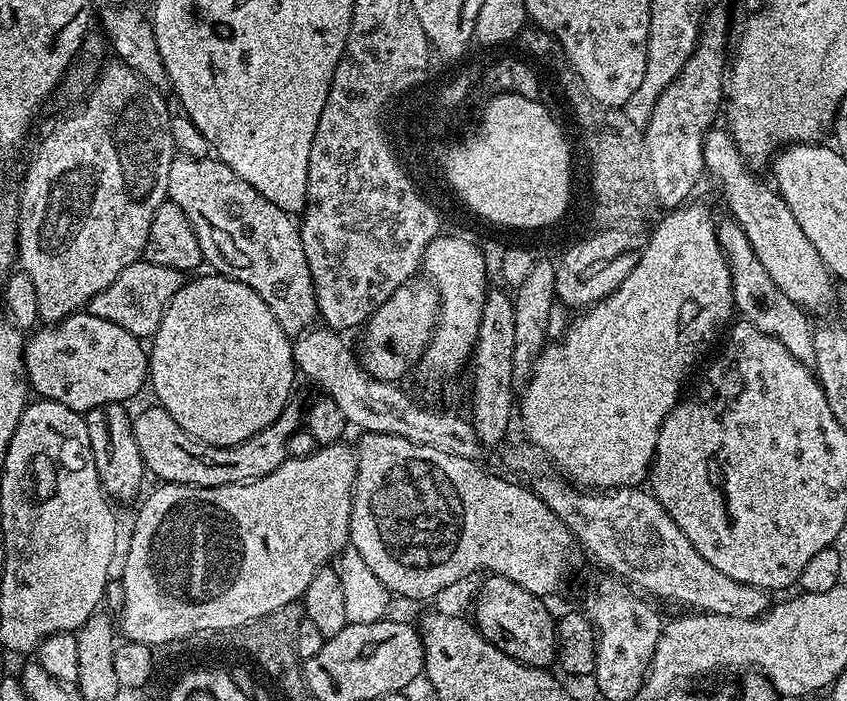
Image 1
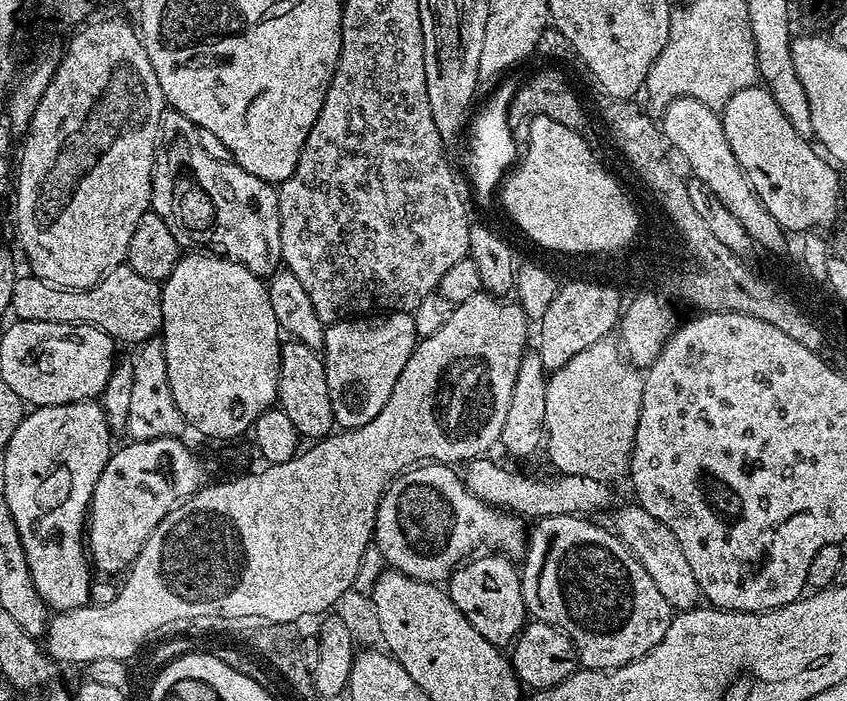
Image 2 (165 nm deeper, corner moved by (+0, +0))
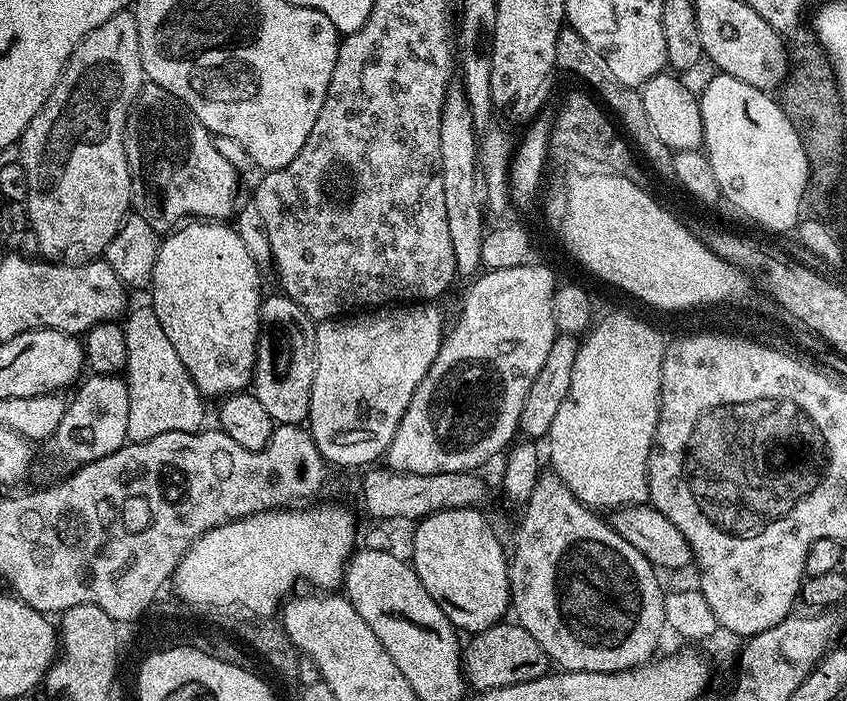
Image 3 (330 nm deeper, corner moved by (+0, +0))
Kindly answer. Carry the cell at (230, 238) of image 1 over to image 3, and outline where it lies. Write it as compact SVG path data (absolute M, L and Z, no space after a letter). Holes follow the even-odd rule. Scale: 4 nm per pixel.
M148 82L136 96L136 102L128 113L128 124L124 127L124 153L132 170L132 207L135 215L146 218L154 231L167 234L189 218L224 222L237 211L236 179L238 173L218 150L214 150L213 135L202 126L197 116L174 94Z

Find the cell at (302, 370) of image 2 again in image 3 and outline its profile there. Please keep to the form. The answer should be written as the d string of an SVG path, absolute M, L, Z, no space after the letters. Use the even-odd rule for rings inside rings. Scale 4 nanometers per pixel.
M265 295L260 301L260 337L251 391L276 424L303 425L308 419L316 369L316 324L290 297Z

